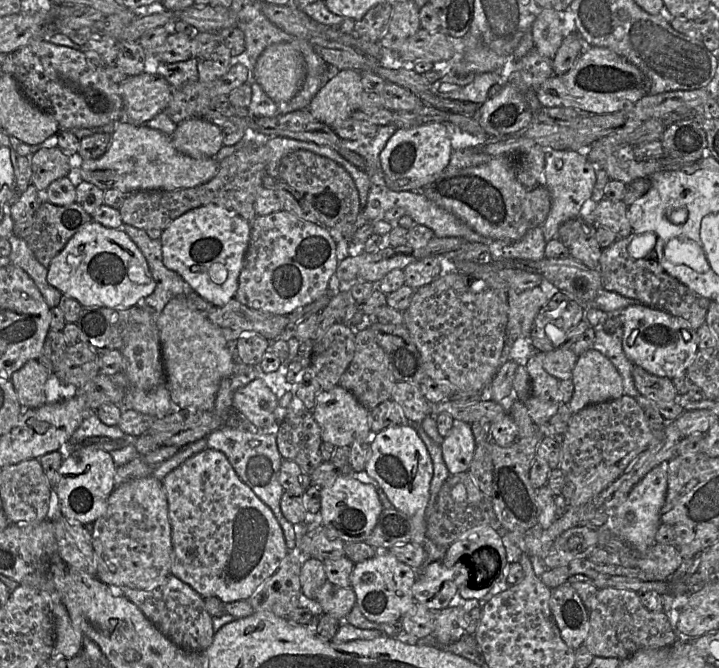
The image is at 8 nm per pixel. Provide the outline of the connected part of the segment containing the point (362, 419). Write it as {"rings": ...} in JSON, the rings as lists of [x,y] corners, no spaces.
{"rings":[[[340,384],[317,394],[312,414],[322,441],[335,447],[366,441],[370,434],[369,410]]]}

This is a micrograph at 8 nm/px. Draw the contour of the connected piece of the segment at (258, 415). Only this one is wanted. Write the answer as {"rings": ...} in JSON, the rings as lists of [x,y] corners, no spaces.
{"rings":[[[261,378],[237,389],[233,395],[233,408],[256,428],[277,427],[281,408],[278,398]]]}

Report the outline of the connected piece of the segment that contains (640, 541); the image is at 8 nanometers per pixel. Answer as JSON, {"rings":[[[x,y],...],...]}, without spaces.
{"rings":[[[667,463],[651,469],[630,491],[627,498],[609,513],[605,524],[614,536],[638,552],[646,551],[655,543],[655,535],[661,524],[660,513],[667,492]]]}

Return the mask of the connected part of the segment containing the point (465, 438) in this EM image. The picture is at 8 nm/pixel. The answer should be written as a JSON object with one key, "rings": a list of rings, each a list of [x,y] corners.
{"rings":[[[456,421],[447,434],[443,437],[442,457],[451,475],[467,472],[473,459],[476,448],[471,424]]]}

